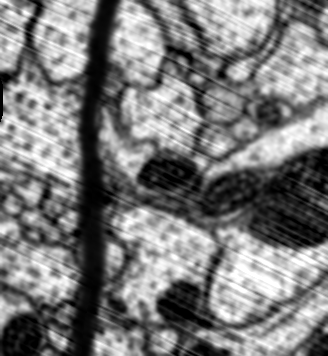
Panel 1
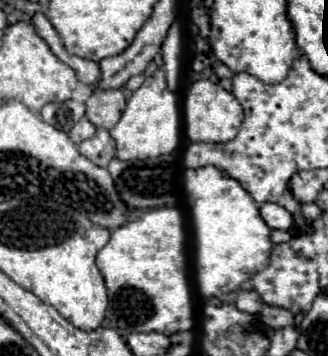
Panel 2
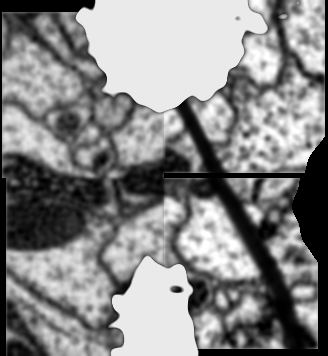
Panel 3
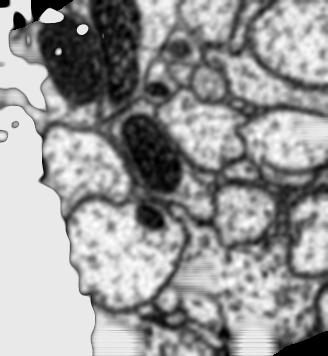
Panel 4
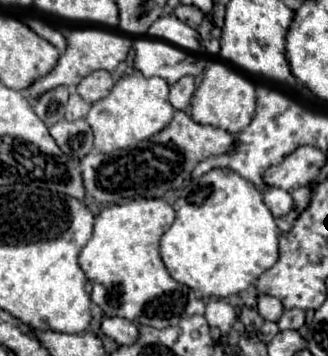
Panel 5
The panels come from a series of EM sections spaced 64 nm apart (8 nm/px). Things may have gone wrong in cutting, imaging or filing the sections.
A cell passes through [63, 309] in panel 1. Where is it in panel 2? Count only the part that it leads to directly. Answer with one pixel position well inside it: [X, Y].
[276, 320]

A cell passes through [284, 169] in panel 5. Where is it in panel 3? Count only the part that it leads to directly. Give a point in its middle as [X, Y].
[278, 183]

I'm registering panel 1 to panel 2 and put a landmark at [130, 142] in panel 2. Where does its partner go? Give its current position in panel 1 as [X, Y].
[185, 139]

